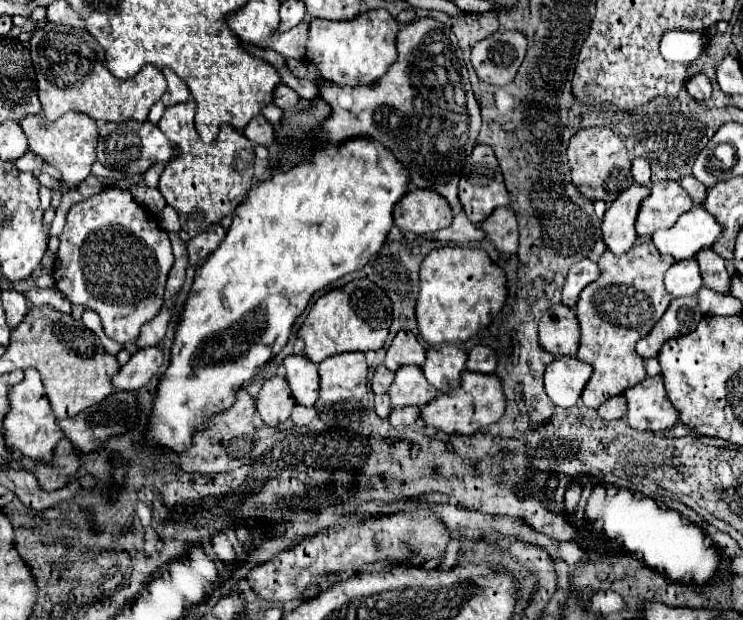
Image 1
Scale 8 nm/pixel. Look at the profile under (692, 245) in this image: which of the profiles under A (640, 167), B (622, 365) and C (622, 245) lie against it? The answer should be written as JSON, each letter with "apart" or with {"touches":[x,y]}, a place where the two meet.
{"A":"apart","B":{"touches":[660,252]},"C":"apart"}

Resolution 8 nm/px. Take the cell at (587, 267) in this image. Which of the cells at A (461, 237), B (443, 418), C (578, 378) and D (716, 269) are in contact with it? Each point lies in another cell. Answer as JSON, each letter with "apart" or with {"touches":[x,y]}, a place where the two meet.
{"A":"apart","B":"apart","C":"apart","D":"apart"}

